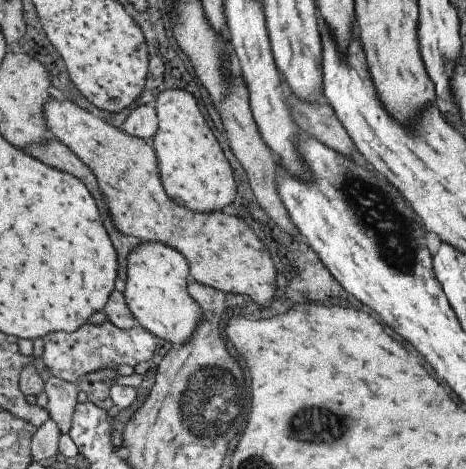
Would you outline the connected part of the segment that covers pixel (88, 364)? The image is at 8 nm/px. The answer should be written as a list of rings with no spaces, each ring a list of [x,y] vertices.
[[[108,320],[91,324],[84,322],[73,332],[50,332],[42,338],[42,363],[52,376],[76,382],[82,376],[101,368],[129,365],[154,361],[156,357],[157,337],[146,331],[142,326],[134,326],[123,330],[112,325]]]

